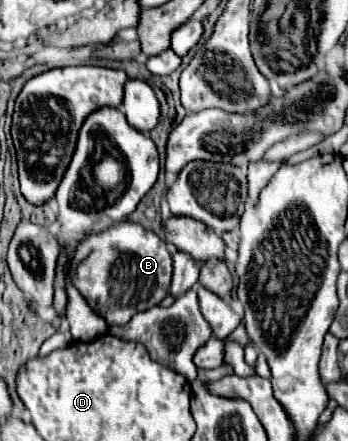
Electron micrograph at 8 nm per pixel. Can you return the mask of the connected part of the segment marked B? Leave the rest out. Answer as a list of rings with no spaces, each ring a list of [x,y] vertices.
[[[122,221],[100,235],[84,237],[72,257],[68,275],[82,297],[100,313],[108,325],[124,325],[136,313],[156,307],[170,289],[172,255],[166,243],[140,223]]]

